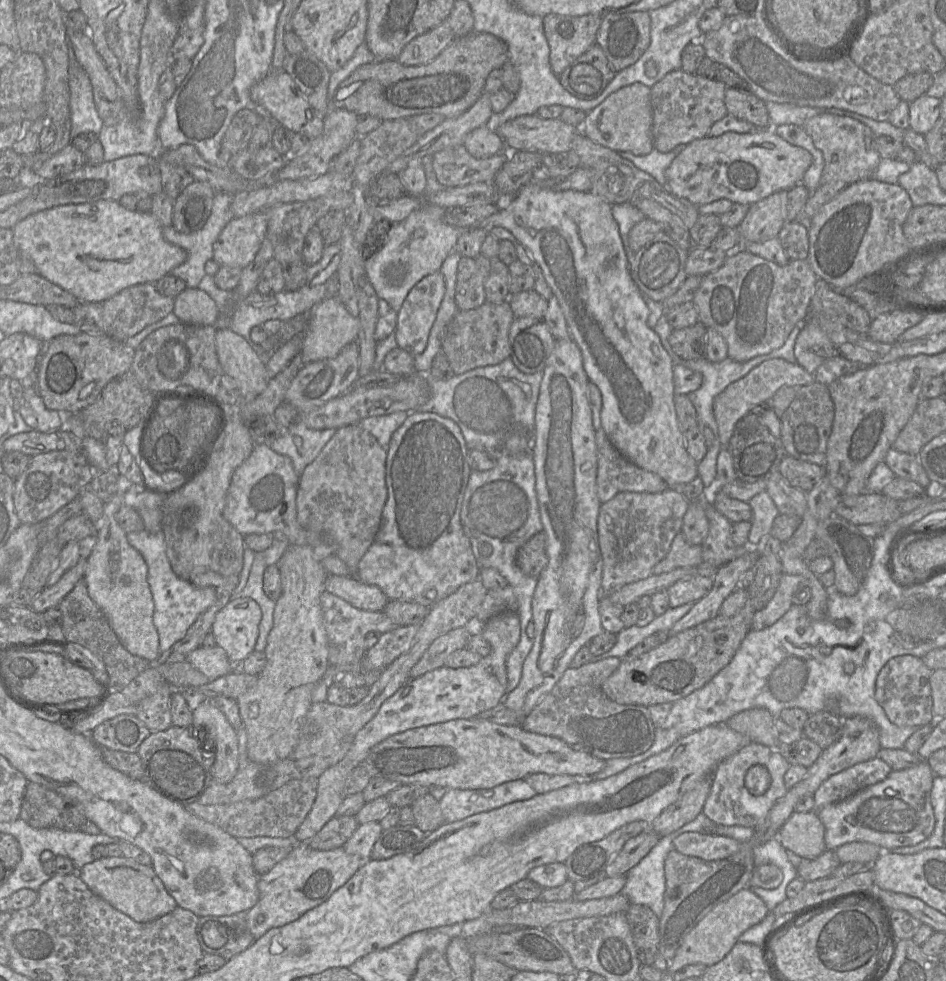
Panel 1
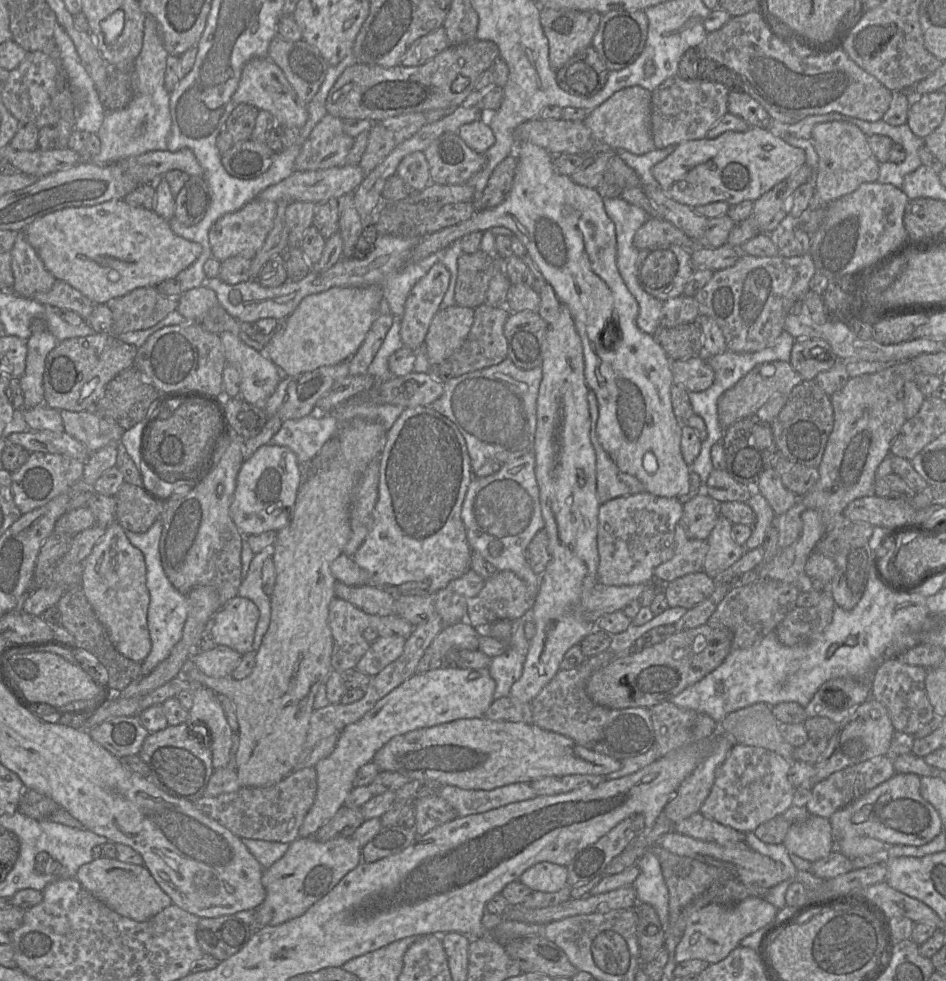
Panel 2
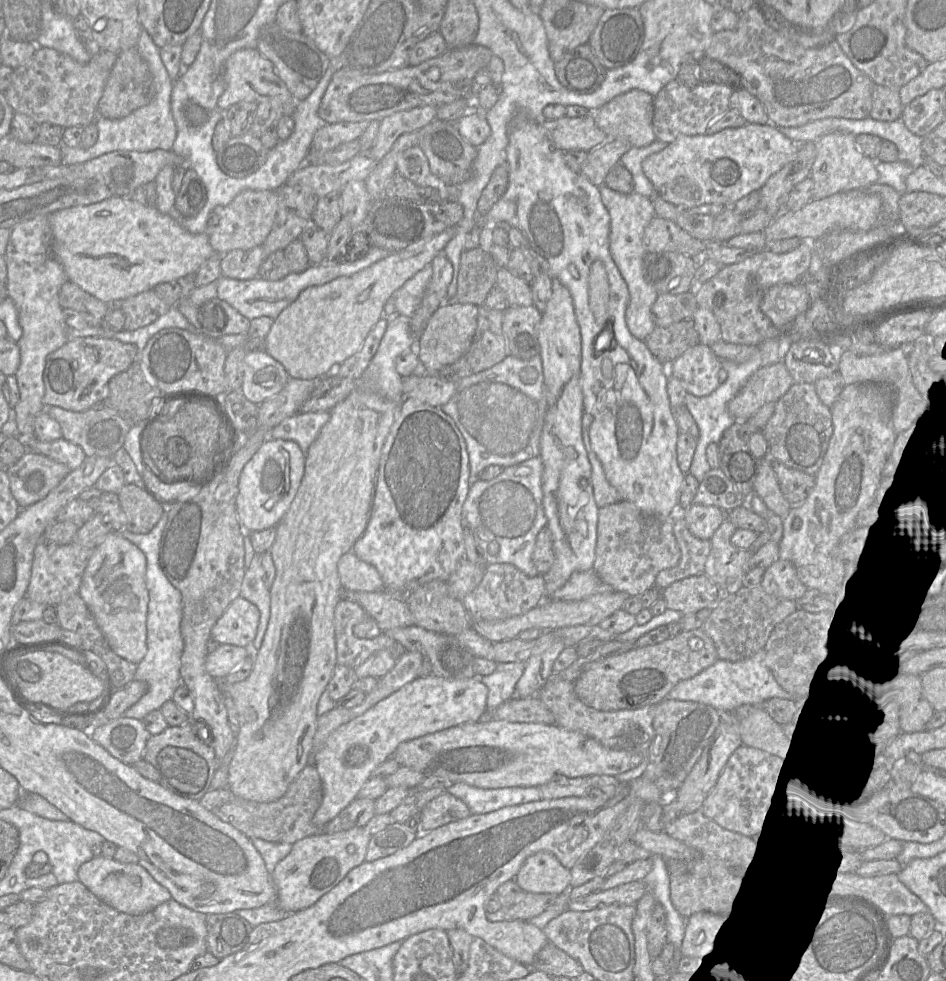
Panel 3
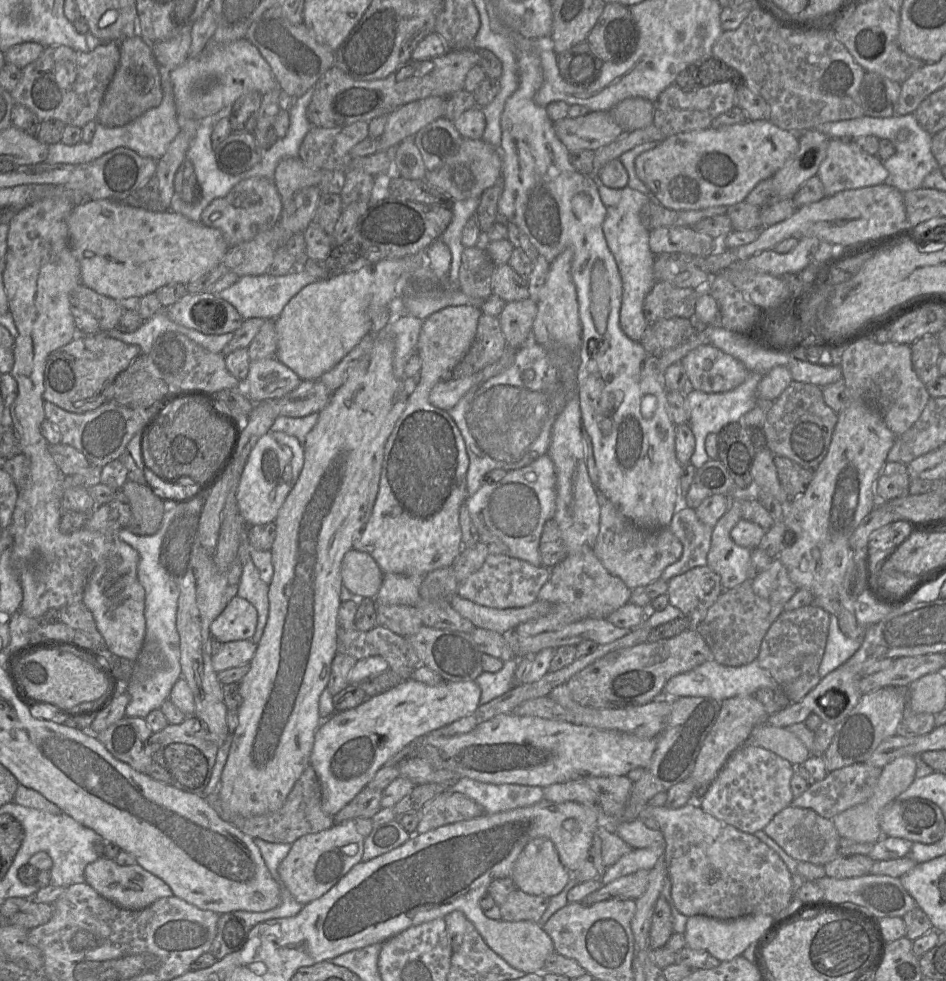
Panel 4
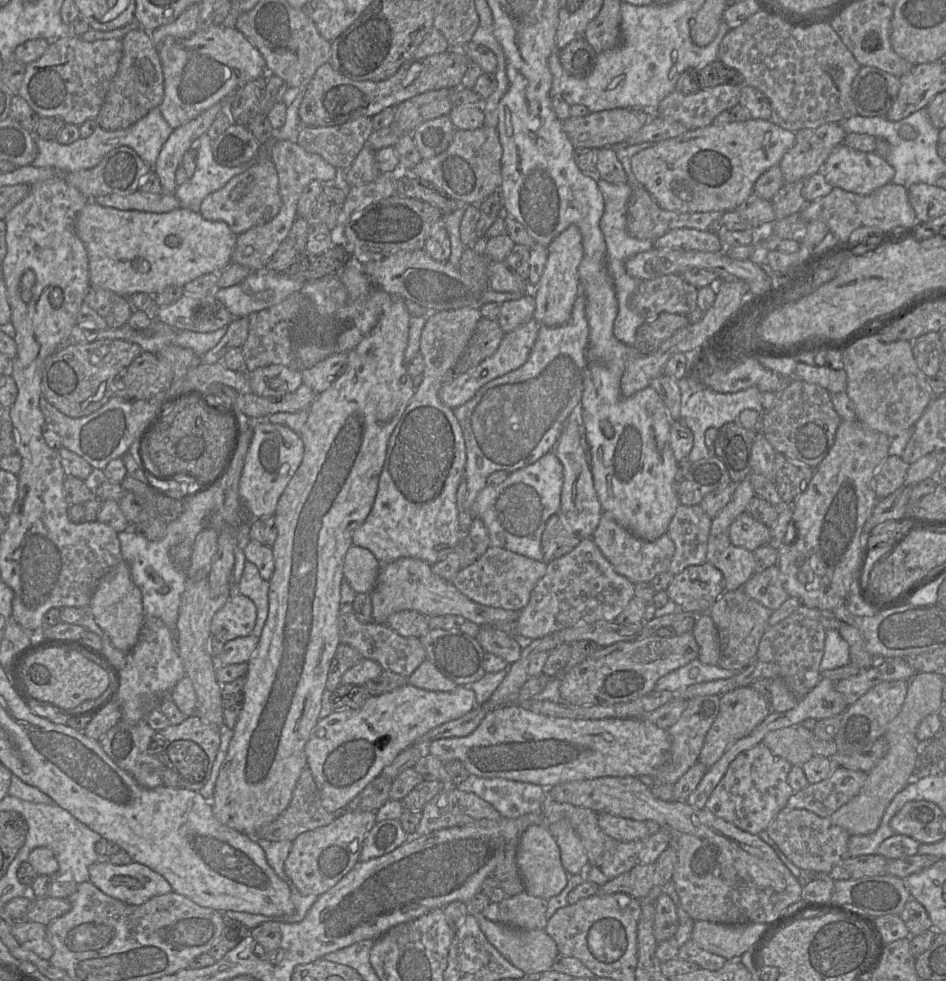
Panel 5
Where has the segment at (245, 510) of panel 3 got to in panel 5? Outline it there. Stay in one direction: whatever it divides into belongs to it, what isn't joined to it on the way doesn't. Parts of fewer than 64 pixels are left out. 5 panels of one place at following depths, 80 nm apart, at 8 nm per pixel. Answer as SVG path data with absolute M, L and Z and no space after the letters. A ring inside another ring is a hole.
M268 420L253 422L253 435L246 454L238 491L242 505L253 519L274 516L278 501L299 468L303 456L304 443L299 433Z

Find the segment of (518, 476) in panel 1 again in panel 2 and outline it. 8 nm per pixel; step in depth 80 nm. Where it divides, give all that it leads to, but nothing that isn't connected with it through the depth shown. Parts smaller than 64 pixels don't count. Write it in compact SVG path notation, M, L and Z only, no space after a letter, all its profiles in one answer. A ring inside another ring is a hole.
M531 452L517 459L514 459L510 462L501 464L500 470L490 476L477 477L474 475L468 486L468 490L466 492L466 496L462 505L461 519L465 526L467 541L471 548L471 551L480 553L481 556L490 564L492 564L498 571L508 570L508 571L514 572L519 578L521 578L522 580L526 582L526 584L529 586L532 592L534 592L534 594L537 594L539 584L540 584L540 576L536 575L533 572L527 560L528 545L530 544L530 542L532 541L536 533L538 533L540 530L543 530L545 527L545 522L542 517L542 511L541 511L541 505L540 505L539 487L538 487L538 483L536 480L536 475L535 475L535 464L536 464L536 459L535 459L534 453ZM532 608L520 618L512 621L512 634L507 643L507 650L491 659L489 673L496 683L494 700L508 697L513 684L522 675L530 641L525 637L525 624L532 621Z

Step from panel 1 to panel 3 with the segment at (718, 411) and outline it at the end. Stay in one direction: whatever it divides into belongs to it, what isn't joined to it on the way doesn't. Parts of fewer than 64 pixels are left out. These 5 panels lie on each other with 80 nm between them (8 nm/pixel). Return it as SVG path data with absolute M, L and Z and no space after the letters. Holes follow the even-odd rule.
M783 362L758 369L730 400L728 412L736 421L747 421L764 404L777 402L794 384Z

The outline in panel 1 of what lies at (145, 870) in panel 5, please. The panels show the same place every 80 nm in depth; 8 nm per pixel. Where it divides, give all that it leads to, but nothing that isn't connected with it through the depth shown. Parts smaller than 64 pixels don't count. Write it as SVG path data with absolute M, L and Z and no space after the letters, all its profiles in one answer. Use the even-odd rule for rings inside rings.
M123 856L94 860L84 865L78 875L93 893L136 922L151 922L178 906L152 866L139 864Z

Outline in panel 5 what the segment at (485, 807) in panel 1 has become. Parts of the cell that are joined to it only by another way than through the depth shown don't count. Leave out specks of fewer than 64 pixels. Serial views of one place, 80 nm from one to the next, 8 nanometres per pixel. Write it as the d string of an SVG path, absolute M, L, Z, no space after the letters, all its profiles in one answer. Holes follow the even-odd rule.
M471 774L456 787L476 794L491 804L504 818L541 813L541 803L547 791L532 783L504 778L482 778Z

